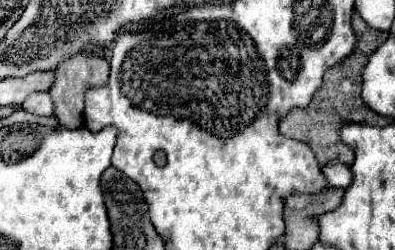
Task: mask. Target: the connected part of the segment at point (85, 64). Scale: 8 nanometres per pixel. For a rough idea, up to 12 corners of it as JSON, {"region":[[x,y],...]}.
{"region":[[67,57],[49,89],[57,121],[83,125],[83,93],[107,83],[109,61]]}

